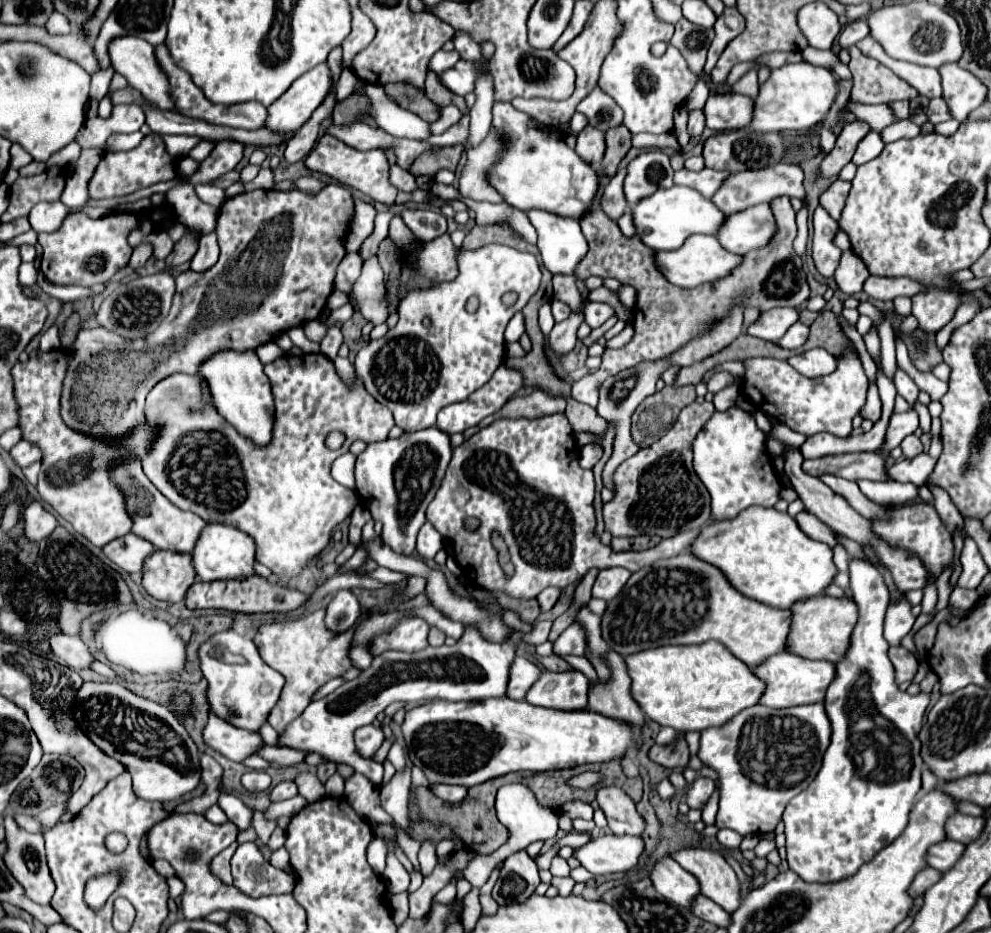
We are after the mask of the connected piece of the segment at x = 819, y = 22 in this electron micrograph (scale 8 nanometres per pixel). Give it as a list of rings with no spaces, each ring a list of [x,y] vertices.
[[[821,2],[807,4],[799,10],[799,26],[809,40],[809,46],[819,50],[829,50],[841,30],[837,14]]]

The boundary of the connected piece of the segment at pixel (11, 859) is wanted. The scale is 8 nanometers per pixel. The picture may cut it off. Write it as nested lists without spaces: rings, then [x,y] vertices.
[[[5,814],[3,822],[7,830],[7,850],[5,850],[5,864],[13,878],[25,888],[27,898],[31,898],[37,904],[49,904],[49,898],[53,896],[55,884],[51,880],[51,874],[47,870],[47,858],[45,858],[45,846],[43,846],[43,836],[29,834],[27,830],[19,828],[17,822],[13,820],[11,814]]]

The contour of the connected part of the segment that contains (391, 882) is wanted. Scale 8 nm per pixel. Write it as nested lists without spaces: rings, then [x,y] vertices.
[[[384,838],[385,843],[389,848],[389,858],[386,861],[385,872],[383,872],[383,880],[385,886],[391,894],[397,894],[401,890],[407,890],[409,886],[409,872],[403,868],[403,864],[395,858],[394,843],[392,840]]]

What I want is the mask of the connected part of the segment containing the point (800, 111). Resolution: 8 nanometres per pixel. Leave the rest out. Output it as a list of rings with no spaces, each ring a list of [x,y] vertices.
[[[795,62],[771,70],[767,82],[759,84],[759,94],[753,100],[755,104],[749,128],[757,132],[807,130],[827,116],[827,112],[835,102],[835,96],[837,96],[837,82],[827,68],[819,68],[809,62]]]

